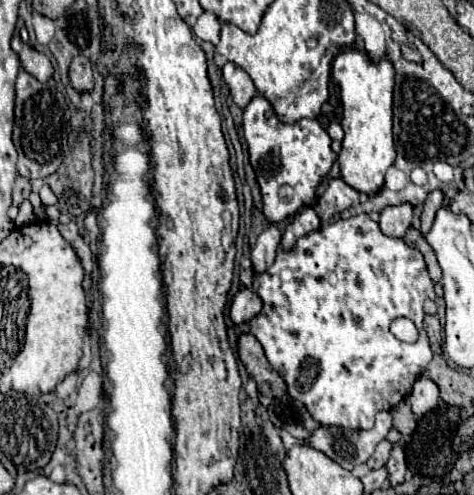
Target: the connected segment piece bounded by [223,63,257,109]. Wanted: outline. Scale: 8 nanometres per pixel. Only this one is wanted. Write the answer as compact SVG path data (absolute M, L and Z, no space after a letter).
M225 63L225 67L223 67L223 79L225 79L225 83L231 89L233 101L241 109L257 95L257 89L255 89L255 83L251 81L251 77L243 69L239 69L237 65L233 65L233 63Z

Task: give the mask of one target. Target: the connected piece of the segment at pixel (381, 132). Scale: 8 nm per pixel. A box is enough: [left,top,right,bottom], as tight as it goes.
[331,47,395,193]

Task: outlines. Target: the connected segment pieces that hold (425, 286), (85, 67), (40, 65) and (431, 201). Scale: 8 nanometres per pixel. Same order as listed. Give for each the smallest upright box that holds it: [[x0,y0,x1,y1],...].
[[249,213,435,429],[69,55,95,93],[11,33,53,83],[421,189,443,235]]

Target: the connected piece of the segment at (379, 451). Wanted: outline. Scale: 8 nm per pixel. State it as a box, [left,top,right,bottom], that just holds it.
[369,441,391,469]

